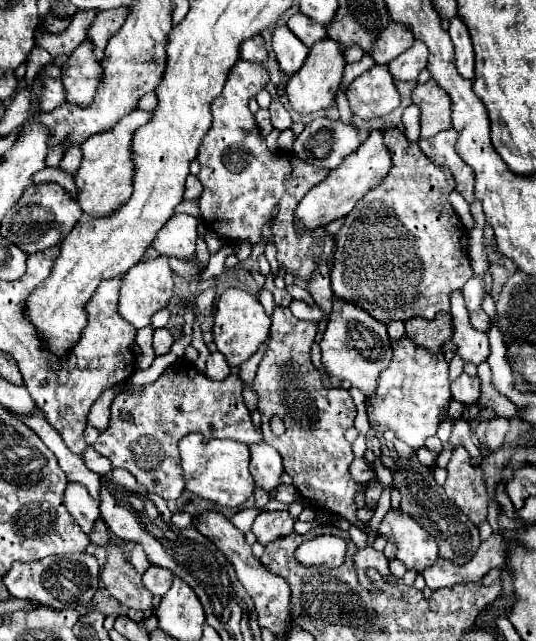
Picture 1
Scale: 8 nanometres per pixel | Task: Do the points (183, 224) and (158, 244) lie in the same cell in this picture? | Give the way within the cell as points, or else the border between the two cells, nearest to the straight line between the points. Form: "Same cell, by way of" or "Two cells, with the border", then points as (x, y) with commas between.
Same cell, by way of (173, 239)

